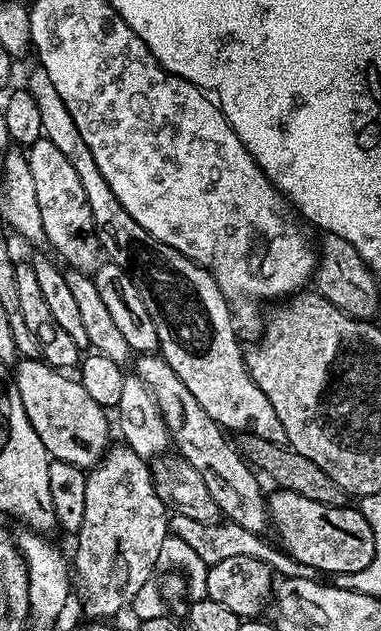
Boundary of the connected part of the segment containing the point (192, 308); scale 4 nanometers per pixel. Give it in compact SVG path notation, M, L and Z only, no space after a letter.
M31 66L24 86L32 100L36 100L36 108L40 108L43 135L52 140L52 144L64 152L68 164L76 168L84 196L88 196L88 208L92 208L94 231L101 253L127 271L132 284L136 284L136 292L140 292L140 300L144 300L144 308L148 308L152 324L156 324L160 357L170 365L172 372L176 372L176 376L180 376L184 388L200 400L200 408L204 408L204 412L208 412L208 416L212 416L223 431L236 430L239 435L255 434L264 440L285 443L284 424L280 424L280 416L276 416L276 408L272 408L272 400L260 392L248 372L244 346L238 343L239 331L231 303L220 292L216 280L209 270L188 260L188 256L176 252L176 248L156 240L140 228L132 216L128 216L124 204L116 200L116 192L108 188L108 180L104 180L100 168L96 168L92 148L84 144L84 136L80 136L80 128L76 128L76 120L72 120L72 112L68 112L64 100L60 100L56 84L52 84L42 66Z

